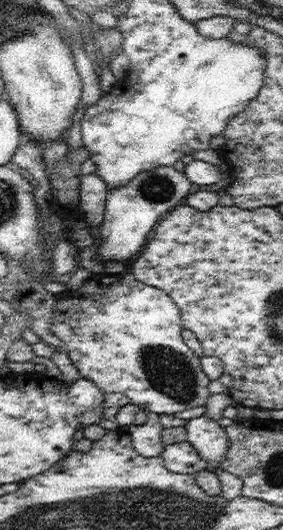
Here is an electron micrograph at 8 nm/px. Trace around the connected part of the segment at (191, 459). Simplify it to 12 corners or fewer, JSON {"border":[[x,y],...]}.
{"border":[[186,440],[167,445],[161,453],[173,473],[206,470],[203,460]]}

